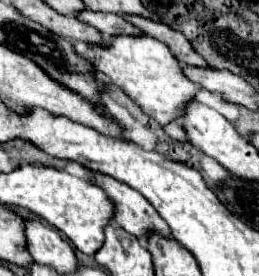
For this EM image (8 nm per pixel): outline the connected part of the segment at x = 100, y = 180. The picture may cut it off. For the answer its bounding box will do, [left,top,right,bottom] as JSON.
[90,171,170,239]

